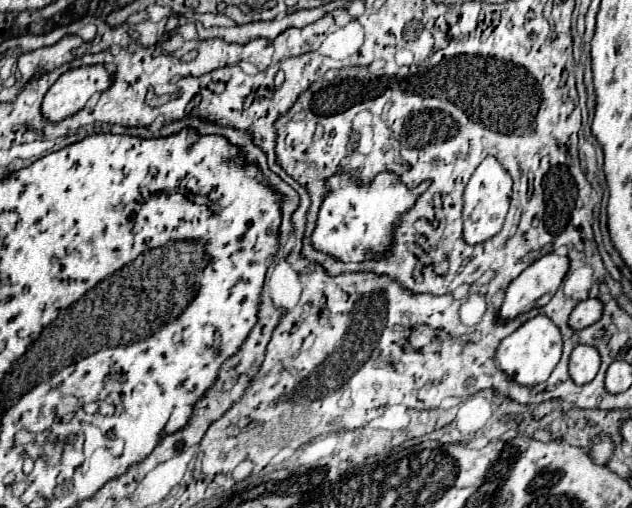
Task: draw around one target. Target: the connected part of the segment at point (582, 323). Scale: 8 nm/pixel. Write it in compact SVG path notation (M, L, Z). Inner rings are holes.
M587 298L575 306L567 324L571 324L571 328L575 328L575 330L583 330L583 328L595 324L601 318L601 312L603 312L603 304L595 298Z

